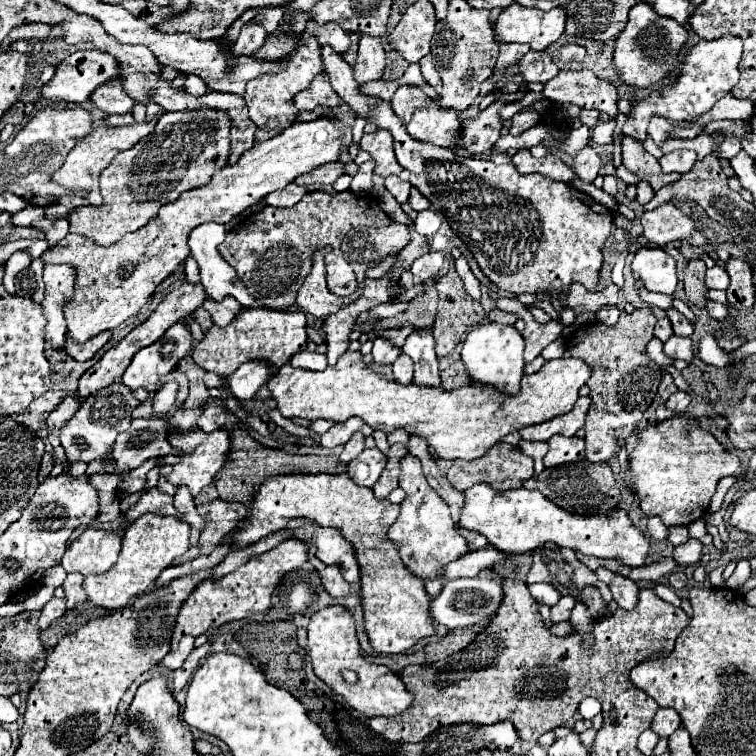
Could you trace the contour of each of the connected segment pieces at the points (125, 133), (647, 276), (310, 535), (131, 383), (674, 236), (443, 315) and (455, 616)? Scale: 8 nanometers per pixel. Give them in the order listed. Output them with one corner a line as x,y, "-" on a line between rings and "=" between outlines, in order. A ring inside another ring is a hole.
154,118
154,120
150,120
150,122
144,120
144,122
134,122
134,124
116,126
116,128
112,128
112,126
100,126
100,128
96,128
92,134
88,134
86,138
82,138
82,142
78,142
78,144
70,150
70,154
68,154
68,158
66,158
66,162
64,162
64,166
62,166
58,172
54,172
54,182
58,182
60,186
66,186
66,188
70,188
70,190
82,190
82,192
84,192
84,198
86,198
90,204
102,204
100,188
98,188
98,176
100,176
100,172
112,162
112,158
114,158
118,152
128,150
128,148
132,148
134,144
138,144
142,138
146,138
146,136
154,130
156,120
158,120
158,118
=
638,248
632,270
650,292
672,294
676,288
676,262
662,248
=
292,518
288,522
288,528
292,528
300,540
312,540
316,544
316,556
324,564
334,564
340,568
346,582
360,582
360,566
354,558
354,546
352,542
346,542
342,534
334,528
318,528
310,520
304,518
=
174,324
166,330
166,334
160,340
134,354
130,366
122,376
122,384
126,384
132,390
144,388
150,394
154,394
160,378
176,368
180,358
188,354
190,346
192,336
186,330
186,324
=
666,202
642,216
642,238
656,246
666,246
674,240
686,240
690,244
698,244
698,250
706,252
710,242
702,230
694,230
694,220
686,216
672,202
=
452,259
452,266
448,270
446,276
438,278
436,280
436,290
438,290
438,296
440,296
440,306
438,306
438,314
436,314
436,322
432,326
432,334
434,334
434,340
436,340
436,356
442,358
442,356
448,356
448,352
462,340
462,336
474,326
474,324
480,324
484,320
484,310
480,306
478,300
470,298
462,286
462,280
458,278
458,272
454,267
454,259
=
454,578
448,580
438,598
430,602
430,618
436,624
444,624
446,628
458,626
474,626
482,618
492,618
502,602
502,582
480,580
480,578

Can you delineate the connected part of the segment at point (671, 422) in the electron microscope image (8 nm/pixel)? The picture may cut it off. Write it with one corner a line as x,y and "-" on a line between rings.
684,412
678,418
668,418
642,430
638,446
630,456
632,488
642,502
642,512
660,516
666,526
682,526
702,518
718,482
724,476
734,476
734,460
738,460
738,456
726,450
696,418
694,430
690,430
690,438
686,438
682,426
686,426
686,418
690,416
690,412

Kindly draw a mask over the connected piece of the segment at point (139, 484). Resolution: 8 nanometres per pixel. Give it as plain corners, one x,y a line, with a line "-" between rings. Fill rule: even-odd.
156,458
156,460
148,460
146,464
142,464
142,466
134,468
134,470
128,474
128,478
118,486
120,496
134,494
134,492
142,490
142,488
144,488
144,484
146,484
146,474
148,474
156,464
158,464
158,460
160,460
160,458

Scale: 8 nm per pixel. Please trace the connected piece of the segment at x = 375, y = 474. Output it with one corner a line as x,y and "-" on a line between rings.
370,448
348,464
350,470
348,474
358,486
372,488
378,482
384,466
386,466
386,454
382,454
378,448

